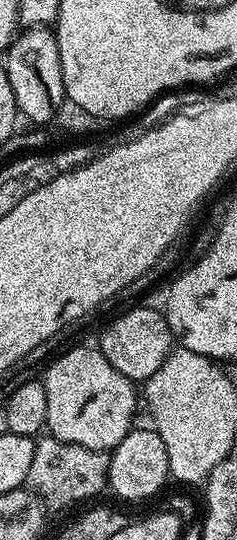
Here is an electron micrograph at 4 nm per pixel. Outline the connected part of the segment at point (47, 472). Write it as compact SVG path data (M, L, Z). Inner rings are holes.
M49 435L35 440L32 467L28 467L26 480L47 510L66 509L77 501L86 501L107 488L106 473L110 470L110 453L101 453L76 443L64 443Z

